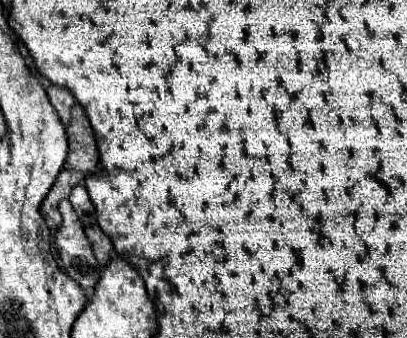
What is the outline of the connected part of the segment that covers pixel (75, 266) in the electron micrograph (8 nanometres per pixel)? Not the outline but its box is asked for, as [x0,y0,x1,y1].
[54,200,102,292]

